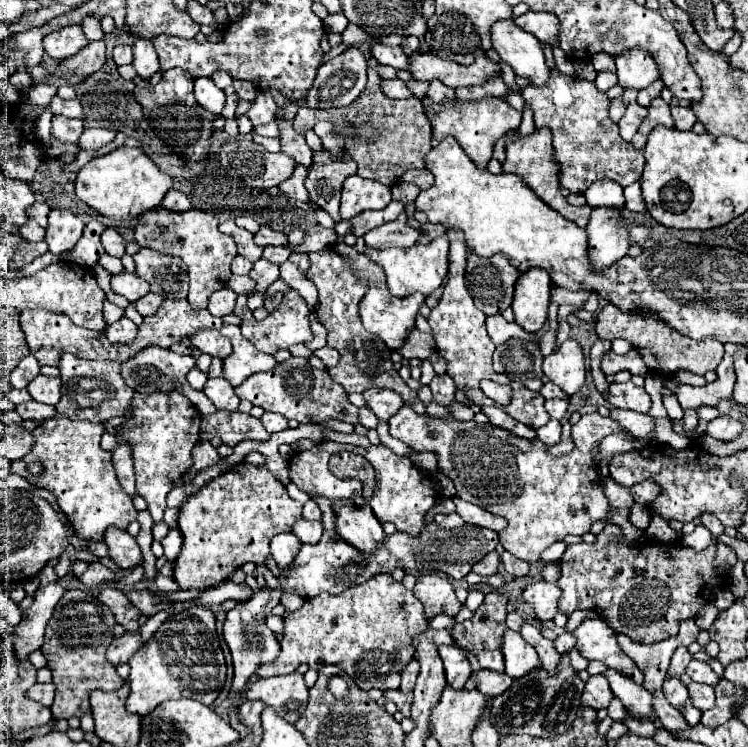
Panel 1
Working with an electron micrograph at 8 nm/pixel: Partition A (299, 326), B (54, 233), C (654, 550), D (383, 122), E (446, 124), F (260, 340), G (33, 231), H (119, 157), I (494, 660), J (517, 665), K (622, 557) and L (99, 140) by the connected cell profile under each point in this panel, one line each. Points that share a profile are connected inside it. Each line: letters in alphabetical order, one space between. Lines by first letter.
A F
B
C K
D
E
G
H
I
J
L

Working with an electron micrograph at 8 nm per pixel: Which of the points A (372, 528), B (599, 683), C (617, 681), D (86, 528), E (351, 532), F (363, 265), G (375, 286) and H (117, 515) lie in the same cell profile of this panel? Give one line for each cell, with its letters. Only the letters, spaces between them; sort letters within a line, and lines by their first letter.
A E
B
C
D H
F G

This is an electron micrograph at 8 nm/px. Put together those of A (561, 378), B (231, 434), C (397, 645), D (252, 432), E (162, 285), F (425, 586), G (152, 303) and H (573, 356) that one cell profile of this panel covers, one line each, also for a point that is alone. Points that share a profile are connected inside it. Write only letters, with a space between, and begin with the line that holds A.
A H
B D
C
E
F
G

